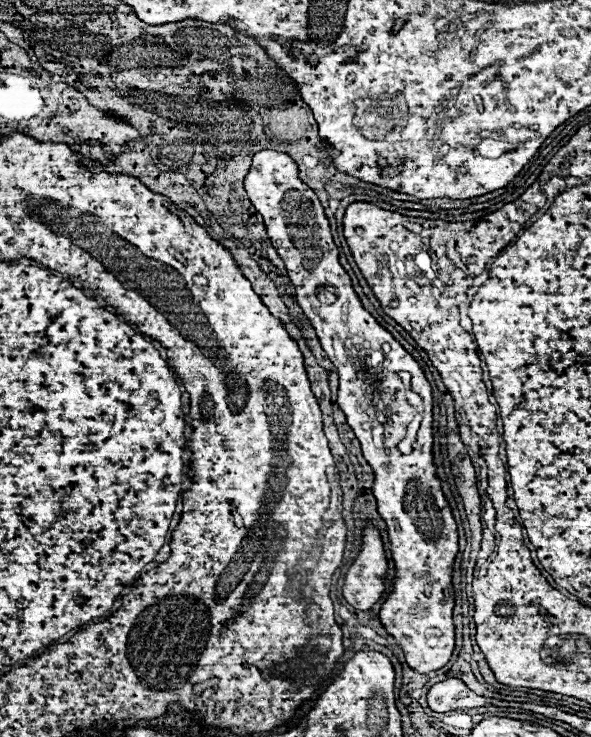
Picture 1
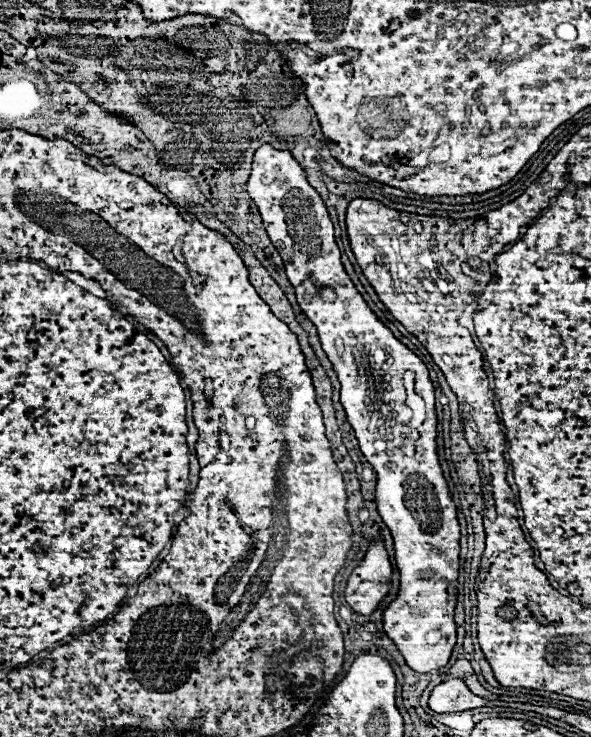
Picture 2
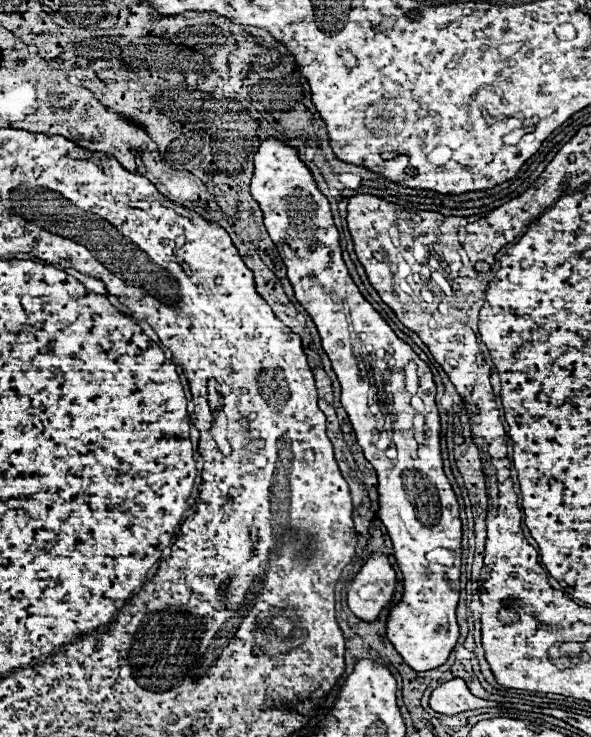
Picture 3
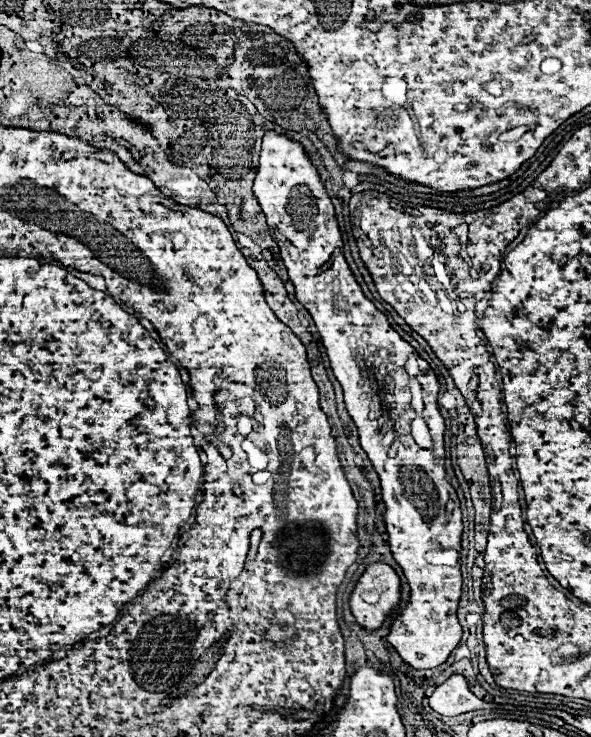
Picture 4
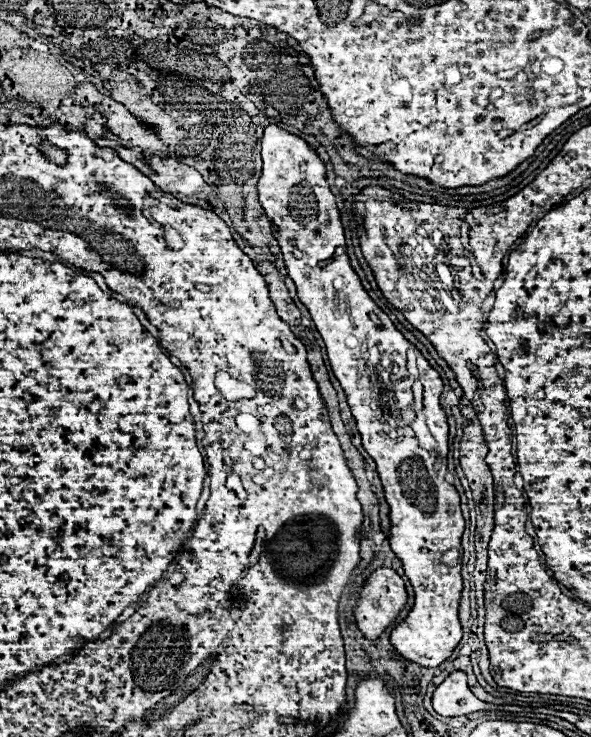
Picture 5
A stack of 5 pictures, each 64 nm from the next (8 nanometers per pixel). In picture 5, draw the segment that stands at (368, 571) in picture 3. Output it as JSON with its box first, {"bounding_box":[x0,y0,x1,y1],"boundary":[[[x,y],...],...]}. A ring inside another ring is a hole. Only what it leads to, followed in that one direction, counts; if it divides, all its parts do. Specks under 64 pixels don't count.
{"bounding_box":[354,568,406,640],"boundary":[[[376,568],[364,582],[354,606],[356,624],[368,640],[376,640],[406,604],[406,588],[392,568]]]}

